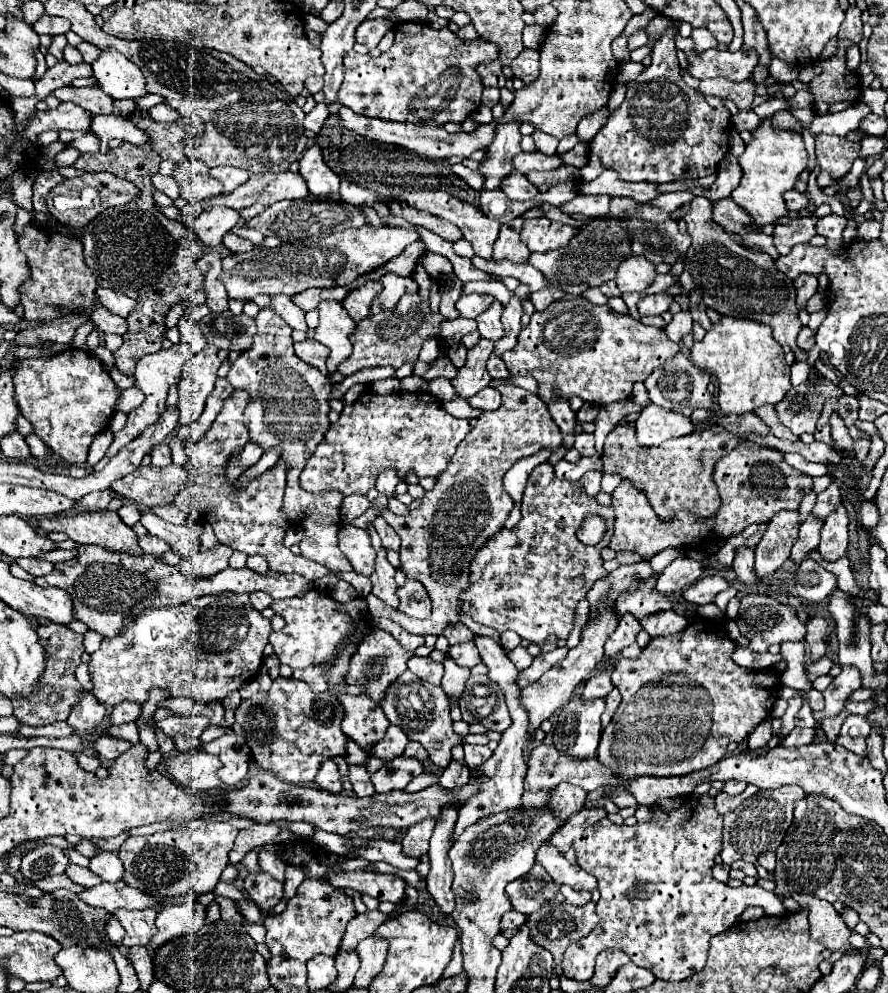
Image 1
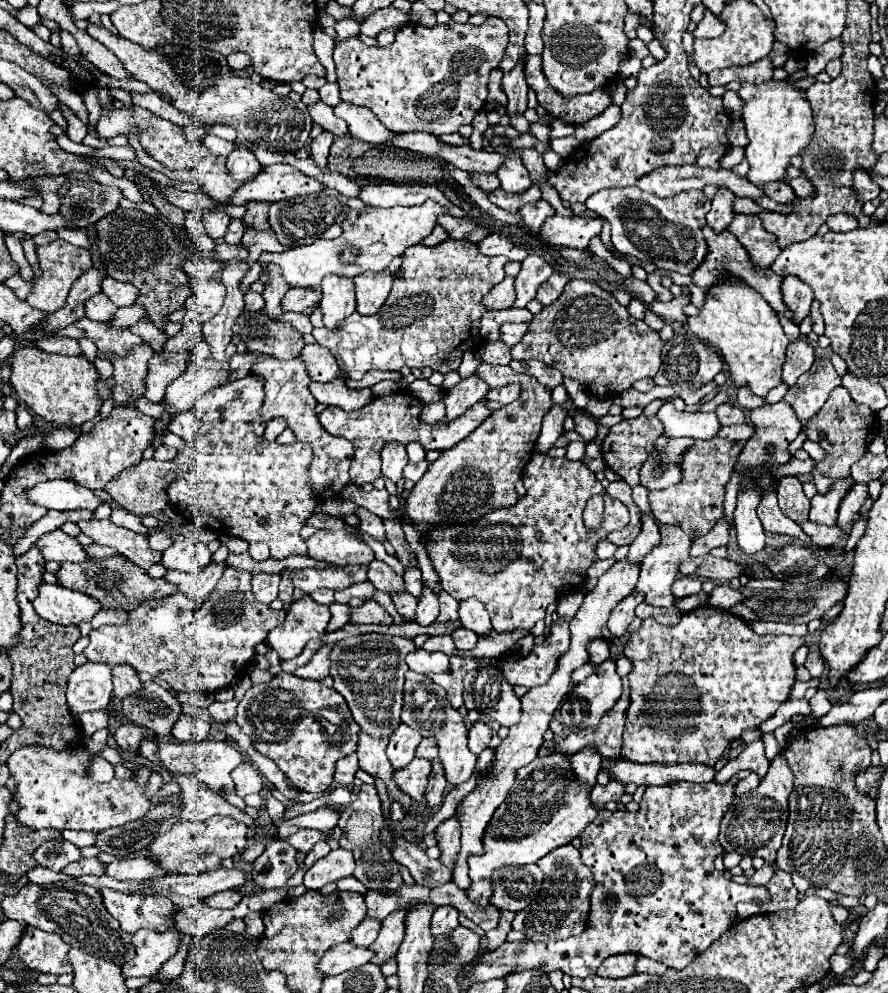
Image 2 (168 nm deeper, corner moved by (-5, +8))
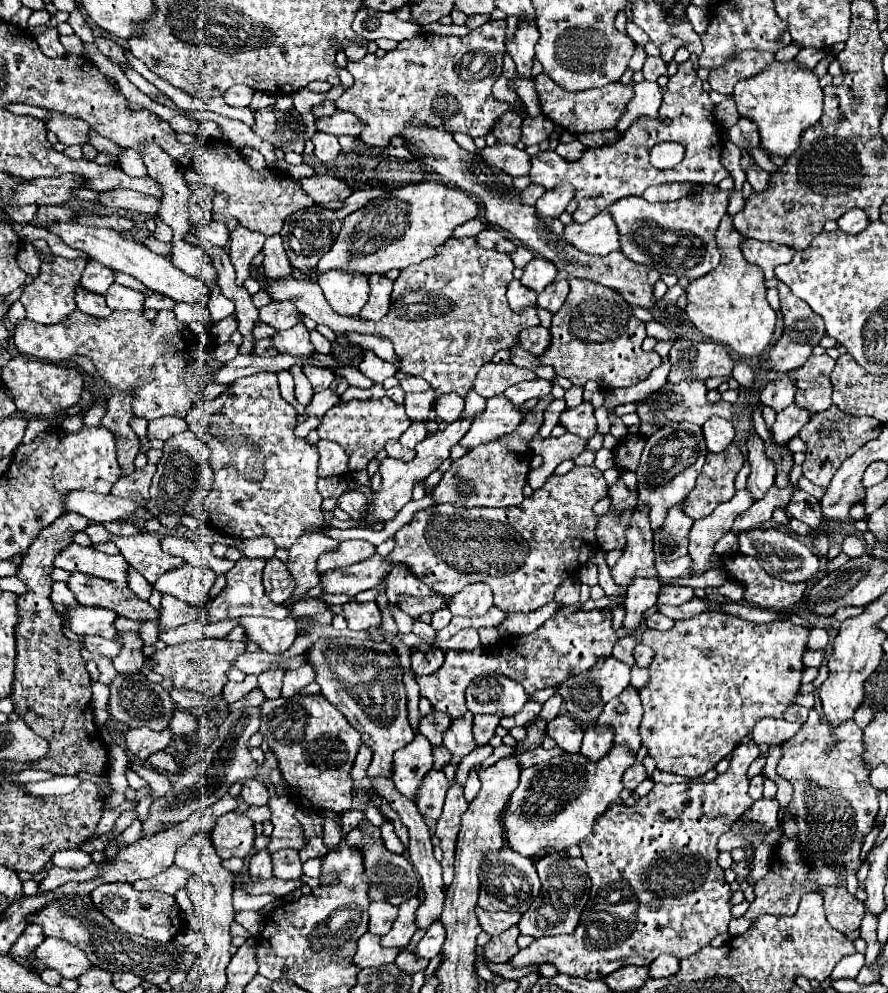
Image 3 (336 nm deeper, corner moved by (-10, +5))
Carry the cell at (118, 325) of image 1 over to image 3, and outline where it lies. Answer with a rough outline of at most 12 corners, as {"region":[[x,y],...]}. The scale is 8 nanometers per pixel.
{"region":[[83,286],[75,290],[77,308],[89,316],[109,316],[101,294]]}

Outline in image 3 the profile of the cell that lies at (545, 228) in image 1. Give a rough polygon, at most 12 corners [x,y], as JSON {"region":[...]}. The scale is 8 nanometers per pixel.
{"region":[[609,210],[565,228],[565,240],[587,254],[621,250]]}

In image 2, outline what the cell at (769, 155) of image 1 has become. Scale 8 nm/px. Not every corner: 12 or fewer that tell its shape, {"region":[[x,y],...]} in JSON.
{"region":[[786,81],[742,83],[746,177],[780,181],[810,145],[808,99]]}

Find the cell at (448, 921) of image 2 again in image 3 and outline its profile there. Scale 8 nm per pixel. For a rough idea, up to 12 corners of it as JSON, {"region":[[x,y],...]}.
{"region":[[433,922],[413,954],[433,958],[445,942],[445,928]]}

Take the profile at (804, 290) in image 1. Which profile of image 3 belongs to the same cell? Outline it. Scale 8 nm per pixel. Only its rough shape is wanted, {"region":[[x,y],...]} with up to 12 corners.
{"region":[[783,282],[785,326],[761,368],[791,372],[825,336],[821,316]]}

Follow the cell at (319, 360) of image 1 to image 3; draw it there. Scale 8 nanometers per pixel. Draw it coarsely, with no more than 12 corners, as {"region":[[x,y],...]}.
{"region":[[305,366],[303,374],[313,392],[329,388],[335,378],[331,370]]}

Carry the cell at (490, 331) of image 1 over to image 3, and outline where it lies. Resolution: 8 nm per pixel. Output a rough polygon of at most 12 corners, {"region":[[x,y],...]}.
{"region":[[543,326],[523,330],[519,346],[545,354],[551,334]]}

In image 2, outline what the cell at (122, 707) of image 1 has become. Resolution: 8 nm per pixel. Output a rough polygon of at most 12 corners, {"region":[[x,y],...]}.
{"region":[[114,667],[114,695],[126,699],[142,691],[132,667]]}

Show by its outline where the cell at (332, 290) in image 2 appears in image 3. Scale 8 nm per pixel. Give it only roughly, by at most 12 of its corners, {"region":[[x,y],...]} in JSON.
{"region":[[329,270],[317,278],[341,316],[359,316],[369,298],[365,274]]}

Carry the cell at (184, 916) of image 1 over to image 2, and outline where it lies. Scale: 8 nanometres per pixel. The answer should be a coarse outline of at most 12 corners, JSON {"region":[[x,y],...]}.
{"region":[[174,907],[166,931],[132,935],[136,957],[122,965],[124,977],[150,977],[180,947]]}

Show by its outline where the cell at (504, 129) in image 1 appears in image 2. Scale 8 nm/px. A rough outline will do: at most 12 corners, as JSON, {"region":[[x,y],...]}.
{"region":[[522,63],[504,73],[502,87],[508,95],[508,117],[524,115],[528,85]]}

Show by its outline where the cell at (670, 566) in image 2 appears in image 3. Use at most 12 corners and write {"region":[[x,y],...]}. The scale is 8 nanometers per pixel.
{"region":[[685,502],[669,508],[655,532],[659,560],[687,554],[693,520]]}

